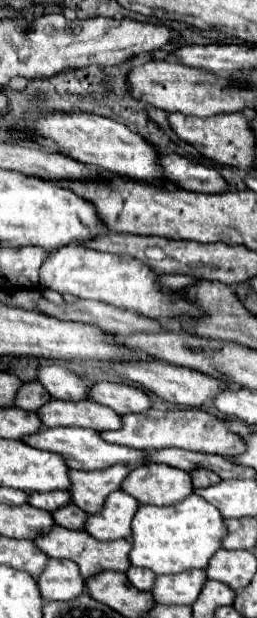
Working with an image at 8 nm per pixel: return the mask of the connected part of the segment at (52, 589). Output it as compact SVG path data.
M49 559L37 583L43 601L73 601L79 595L87 593L87 581L81 577L73 561Z

